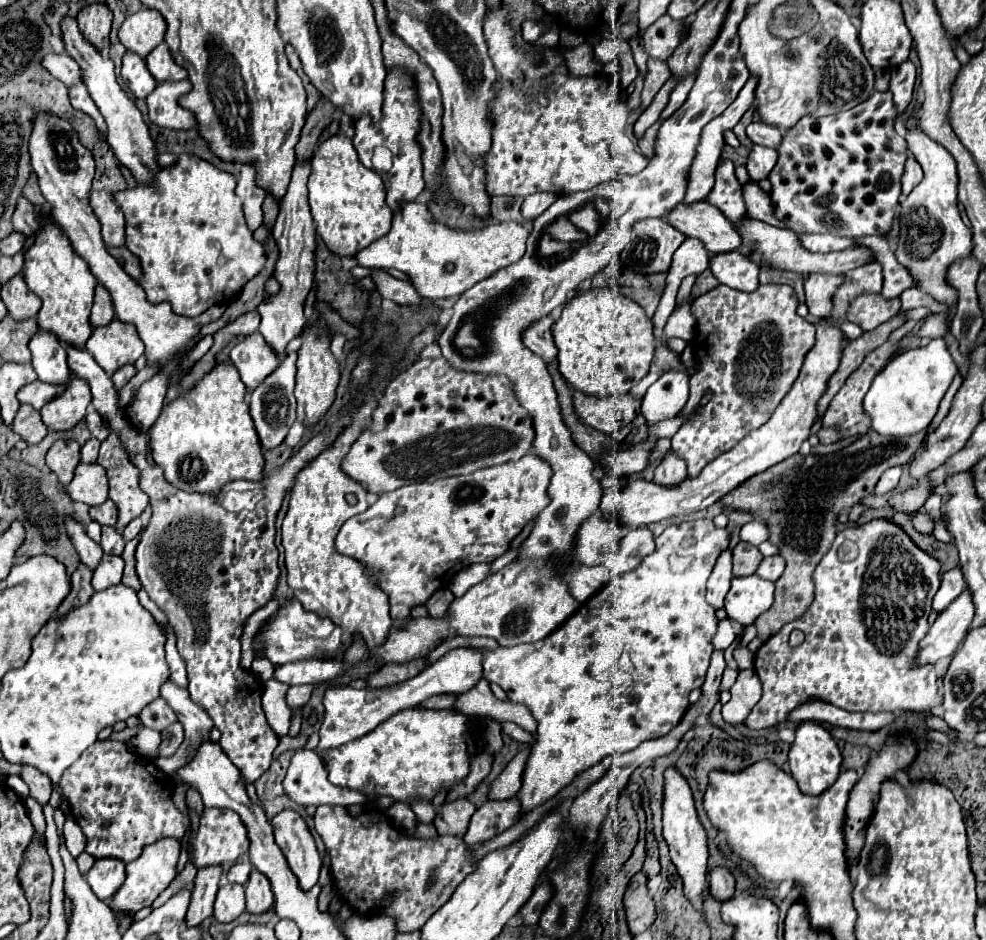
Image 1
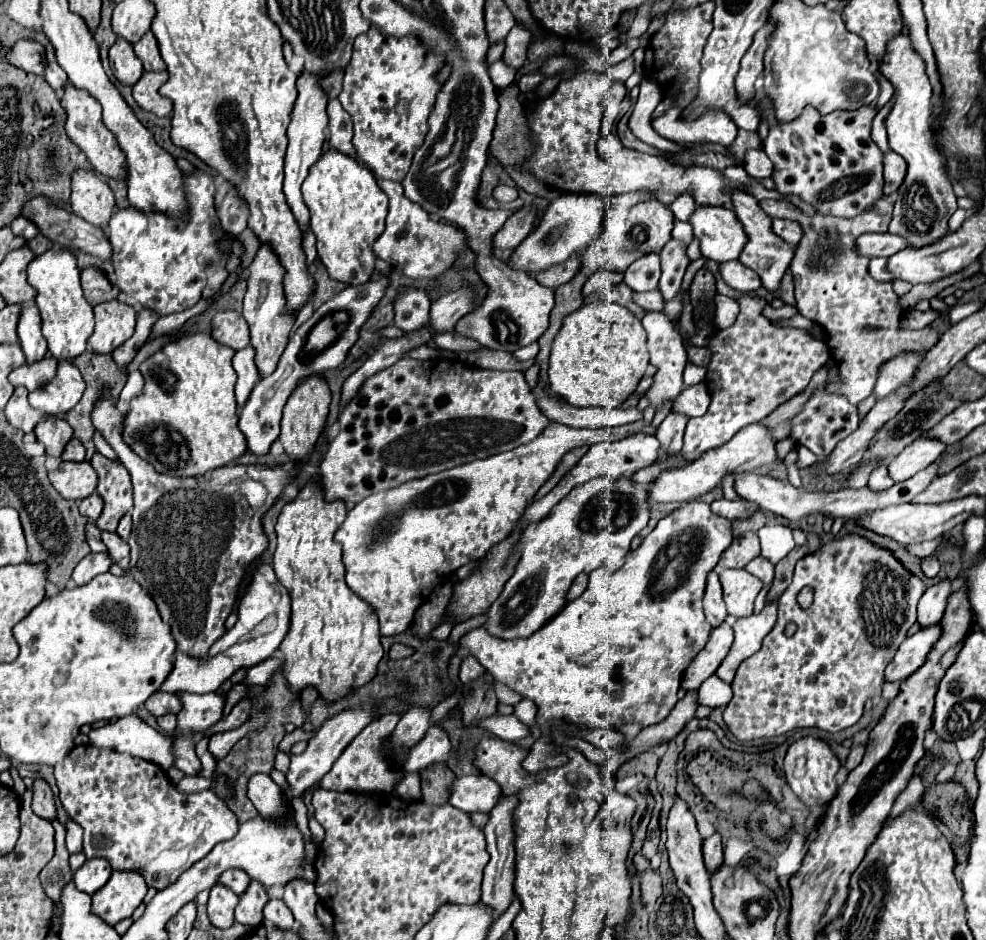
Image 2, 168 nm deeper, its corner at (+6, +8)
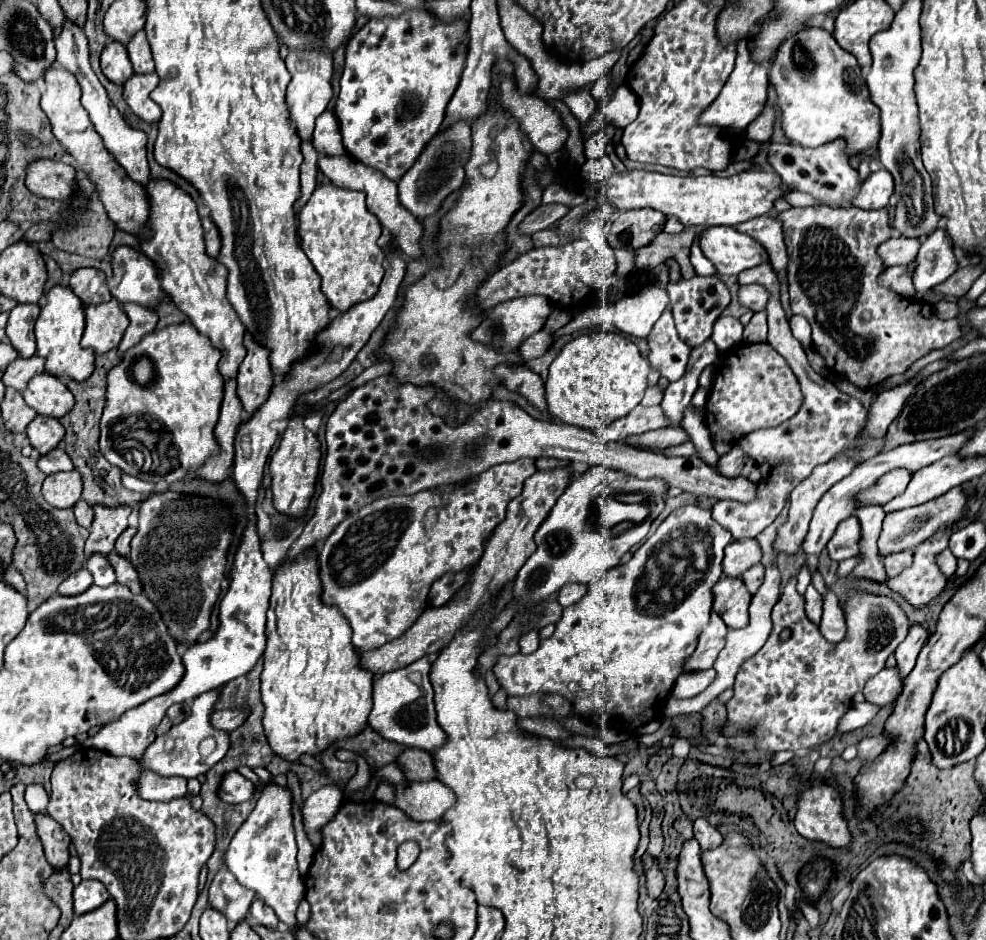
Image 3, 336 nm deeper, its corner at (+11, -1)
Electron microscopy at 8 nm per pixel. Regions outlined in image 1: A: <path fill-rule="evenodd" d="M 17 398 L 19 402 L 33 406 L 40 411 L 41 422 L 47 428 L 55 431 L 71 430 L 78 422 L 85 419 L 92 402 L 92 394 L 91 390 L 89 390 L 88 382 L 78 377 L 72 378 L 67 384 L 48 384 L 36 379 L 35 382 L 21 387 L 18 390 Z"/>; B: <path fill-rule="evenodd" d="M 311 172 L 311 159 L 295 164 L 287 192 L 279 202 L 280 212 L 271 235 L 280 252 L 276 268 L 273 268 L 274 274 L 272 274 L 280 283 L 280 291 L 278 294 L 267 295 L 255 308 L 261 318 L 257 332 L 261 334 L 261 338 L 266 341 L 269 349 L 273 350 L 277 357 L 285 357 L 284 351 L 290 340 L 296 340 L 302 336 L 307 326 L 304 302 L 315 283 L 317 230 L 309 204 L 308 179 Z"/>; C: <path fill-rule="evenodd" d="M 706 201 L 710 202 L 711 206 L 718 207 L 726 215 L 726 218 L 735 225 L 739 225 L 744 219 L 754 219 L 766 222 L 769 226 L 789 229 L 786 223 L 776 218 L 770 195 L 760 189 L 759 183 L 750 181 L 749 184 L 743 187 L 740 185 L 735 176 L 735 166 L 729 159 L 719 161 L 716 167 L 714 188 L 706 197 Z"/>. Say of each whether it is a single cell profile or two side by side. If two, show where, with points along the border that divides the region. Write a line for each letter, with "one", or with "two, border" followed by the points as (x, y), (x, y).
A: two, border (67, 384), (58, 395), (42, 405), (39, 410)
B: one
C: two, border (743, 187), (742, 197), (749, 218)

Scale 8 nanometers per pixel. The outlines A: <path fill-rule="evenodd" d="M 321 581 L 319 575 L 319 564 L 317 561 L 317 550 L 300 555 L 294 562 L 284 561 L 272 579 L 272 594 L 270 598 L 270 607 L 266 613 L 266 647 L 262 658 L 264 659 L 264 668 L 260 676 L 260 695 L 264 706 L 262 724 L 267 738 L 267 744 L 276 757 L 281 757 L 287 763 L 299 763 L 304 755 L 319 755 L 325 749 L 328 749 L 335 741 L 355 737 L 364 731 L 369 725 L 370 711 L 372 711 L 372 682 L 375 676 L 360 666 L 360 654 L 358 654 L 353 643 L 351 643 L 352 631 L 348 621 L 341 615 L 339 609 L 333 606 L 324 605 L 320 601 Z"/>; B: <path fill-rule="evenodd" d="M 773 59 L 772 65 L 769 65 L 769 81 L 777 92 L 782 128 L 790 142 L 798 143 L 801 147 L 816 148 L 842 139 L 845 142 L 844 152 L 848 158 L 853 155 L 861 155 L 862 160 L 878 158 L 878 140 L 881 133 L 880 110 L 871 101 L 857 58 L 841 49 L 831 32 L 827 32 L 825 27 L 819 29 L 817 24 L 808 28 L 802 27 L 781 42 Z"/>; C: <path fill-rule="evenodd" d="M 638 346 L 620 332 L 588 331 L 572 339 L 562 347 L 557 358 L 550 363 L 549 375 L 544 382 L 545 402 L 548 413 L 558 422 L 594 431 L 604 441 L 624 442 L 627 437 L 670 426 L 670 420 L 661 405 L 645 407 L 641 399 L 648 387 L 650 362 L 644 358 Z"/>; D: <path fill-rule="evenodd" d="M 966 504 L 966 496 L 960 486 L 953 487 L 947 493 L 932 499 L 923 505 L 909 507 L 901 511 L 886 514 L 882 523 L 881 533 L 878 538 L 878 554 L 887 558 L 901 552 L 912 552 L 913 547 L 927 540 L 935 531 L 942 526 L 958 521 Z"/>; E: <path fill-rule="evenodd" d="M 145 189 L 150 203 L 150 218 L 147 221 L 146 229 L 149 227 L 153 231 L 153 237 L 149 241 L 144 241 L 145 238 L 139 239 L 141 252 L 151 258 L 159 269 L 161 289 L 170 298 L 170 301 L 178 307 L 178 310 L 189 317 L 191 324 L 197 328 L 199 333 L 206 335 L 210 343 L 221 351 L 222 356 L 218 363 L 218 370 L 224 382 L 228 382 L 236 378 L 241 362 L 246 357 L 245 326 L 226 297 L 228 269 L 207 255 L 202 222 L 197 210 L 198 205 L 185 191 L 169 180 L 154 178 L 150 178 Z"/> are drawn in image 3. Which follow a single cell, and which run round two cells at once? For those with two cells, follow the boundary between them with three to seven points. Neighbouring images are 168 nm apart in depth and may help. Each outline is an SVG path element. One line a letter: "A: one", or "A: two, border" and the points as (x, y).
A: one
B: one
C: two, border (640, 404), (637, 404), (625, 416), (621, 416), (594, 431)
D: one
E: one

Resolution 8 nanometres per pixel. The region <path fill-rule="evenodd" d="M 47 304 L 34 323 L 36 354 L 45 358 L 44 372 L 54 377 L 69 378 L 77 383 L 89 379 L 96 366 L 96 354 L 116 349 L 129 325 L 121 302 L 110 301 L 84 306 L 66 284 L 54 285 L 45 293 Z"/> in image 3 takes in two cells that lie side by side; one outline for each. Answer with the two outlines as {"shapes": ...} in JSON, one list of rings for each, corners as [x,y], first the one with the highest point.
{"shapes":[[[[66,284],[54,285],[45,293],[47,304],[41,308],[34,323],[36,354],[45,358],[44,372],[54,377],[69,378],[77,383],[89,379],[96,366],[94,349],[83,348],[81,339],[85,330],[84,305]]],[[[110,301],[84,306],[85,330],[80,345],[104,354],[116,349],[129,325],[129,319],[121,302]]]]}

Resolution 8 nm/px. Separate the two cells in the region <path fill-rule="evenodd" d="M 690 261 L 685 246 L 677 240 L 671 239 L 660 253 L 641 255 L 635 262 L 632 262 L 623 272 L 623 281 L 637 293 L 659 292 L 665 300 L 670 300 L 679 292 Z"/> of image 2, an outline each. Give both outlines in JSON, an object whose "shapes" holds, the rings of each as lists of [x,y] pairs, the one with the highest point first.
{"shapes":[[[[675,239],[669,240],[667,246],[660,251],[659,255],[661,256],[662,272],[658,292],[661,293],[661,296],[664,297],[665,300],[670,300],[679,292],[681,282],[691,260],[688,259],[685,246]]],[[[659,253],[641,255],[623,272],[623,281],[637,293],[658,292],[661,272]]]]}

